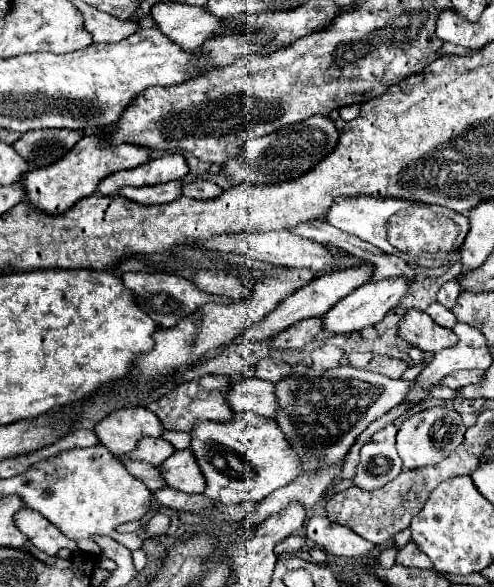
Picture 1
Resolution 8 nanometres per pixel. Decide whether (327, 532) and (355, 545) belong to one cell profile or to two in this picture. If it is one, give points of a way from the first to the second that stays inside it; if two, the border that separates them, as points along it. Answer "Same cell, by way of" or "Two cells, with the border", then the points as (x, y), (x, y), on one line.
Same cell, by way of (343, 536)

